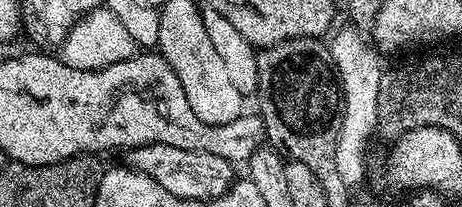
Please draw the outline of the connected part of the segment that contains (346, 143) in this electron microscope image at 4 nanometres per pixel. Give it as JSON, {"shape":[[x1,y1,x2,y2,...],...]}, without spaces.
{"shape":[[353,25,339,26,333,32,334,40,329,40,330,56,338,69,338,80,342,82,344,102,342,104,342,124,336,141,336,169,340,177,351,185,357,185,366,175,366,146,370,134,375,134,378,125,378,106,376,97,380,93,380,77,384,70,383,60,366,39,361,30]]}

